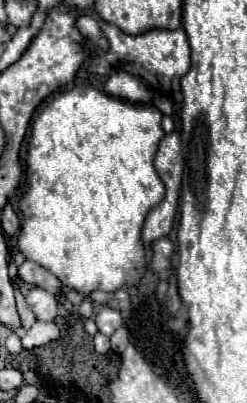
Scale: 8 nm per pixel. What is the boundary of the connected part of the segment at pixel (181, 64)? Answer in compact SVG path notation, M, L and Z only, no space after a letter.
M102 20L100 28L106 34L110 42L108 52L100 52L98 48L92 52L92 64L90 70L96 74L114 74L118 70L136 74L144 78L156 92L178 92L180 90L180 78L190 70L190 46L186 40L186 34L182 28L178 30L150 30L146 34L130 36L120 32L116 26L106 24Z

